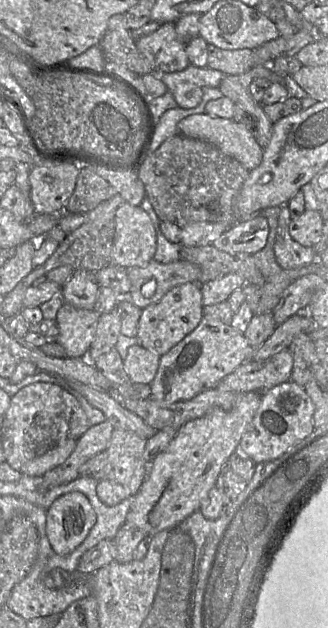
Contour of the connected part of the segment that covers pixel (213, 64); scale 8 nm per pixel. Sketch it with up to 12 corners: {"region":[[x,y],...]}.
{"region":[[208,44],[207,67],[225,75],[253,68],[249,48]]}

